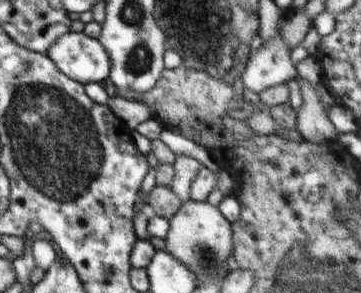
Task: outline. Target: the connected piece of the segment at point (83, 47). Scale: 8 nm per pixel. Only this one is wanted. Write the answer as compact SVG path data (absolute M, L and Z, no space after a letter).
M70 31L63 34L46 56L68 78L81 82L103 82L111 73L109 54L102 43L95 38L87 37L82 31Z

